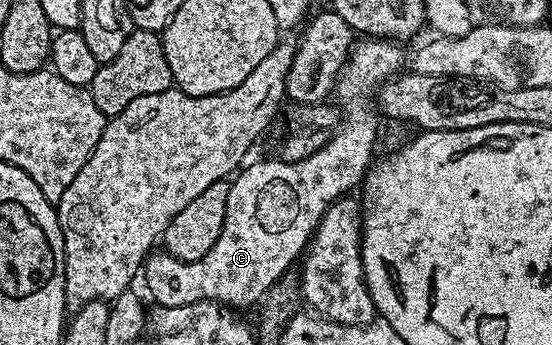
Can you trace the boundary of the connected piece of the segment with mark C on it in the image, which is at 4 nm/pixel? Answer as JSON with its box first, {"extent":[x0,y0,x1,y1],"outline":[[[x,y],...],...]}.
{"extent":[143,38,407,310],"outline":[[[361,38],[354,43],[349,51],[349,61],[341,68],[335,85],[335,100],[337,96],[338,102],[345,107],[345,121],[342,122],[341,129],[338,132],[336,129],[330,135],[329,141],[318,152],[311,154],[311,158],[303,158],[299,162],[272,158],[273,160],[261,160],[250,168],[242,167],[229,185],[227,218],[223,218],[219,242],[215,242],[215,246],[207,250],[203,258],[195,262],[183,262],[170,252],[157,250],[146,259],[143,265],[143,280],[145,276],[145,284],[160,307],[174,308],[194,304],[200,300],[216,300],[218,304],[234,310],[249,308],[252,304],[253,308],[266,290],[282,275],[288,273],[293,268],[293,263],[298,263],[299,257],[308,249],[318,226],[321,225],[326,210],[336,200],[352,193],[349,191],[364,181],[366,172],[374,163],[373,143],[377,140],[377,120],[379,121],[378,113],[373,109],[374,94],[380,92],[381,85],[386,80],[392,80],[406,67],[407,52],[405,56],[401,48],[404,47],[396,40]]]}

